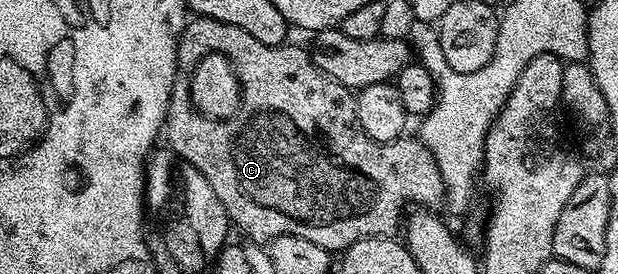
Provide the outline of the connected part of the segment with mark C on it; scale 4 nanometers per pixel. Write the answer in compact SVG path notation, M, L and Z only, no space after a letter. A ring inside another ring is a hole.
M195 16L188 19L183 33L179 35L177 70L175 71L171 97L167 103L167 117L163 123L165 144L166 147L172 148L178 156L185 158L185 162L189 162L194 168L201 170L201 174L205 174L205 182L209 182L209 186L213 186L213 194L217 194L217 198L221 198L221 206L225 206L228 221L234 227L236 224L248 236L246 239L251 242L270 242L276 240L278 236L296 236L297 238L305 238L305 242L313 242L317 246L321 246L329 253L339 254L349 246L353 246L353 242L361 242L370 236L390 237L395 234L398 228L400 231L401 216L399 220L399 211L406 204L415 204L411 206L442 205L445 200L445 189L441 170L437 166L433 154L423 145L423 141L418 138L412 138L412 140L400 138L382 144L369 138L369 134L365 134L365 130L357 118L356 93L323 73L311 61L310 51L306 47L298 48L297 45L291 43L284 42L270 48L265 46L265 42L257 42L257 38L253 38L253 34L245 34L245 30L241 30L241 26L229 26L229 22L217 22L217 18L209 18L208 16ZM214 52L223 55L231 63L236 78L239 80L239 89L242 92L238 111L227 119L211 119L203 116L202 113L196 111L194 103L191 101L191 76L194 74L199 60Z

